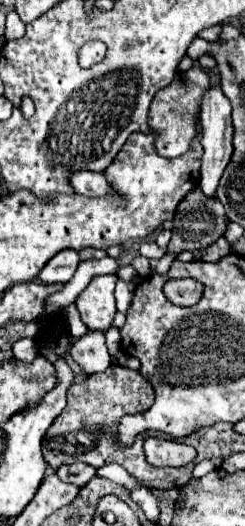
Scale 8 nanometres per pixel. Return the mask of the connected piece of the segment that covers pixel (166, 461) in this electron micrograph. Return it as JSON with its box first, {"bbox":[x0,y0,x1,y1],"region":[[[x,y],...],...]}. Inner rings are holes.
{"bbox":[144,437,194,467],"region":[[[148,437],[144,441],[144,453],[154,467],[182,467],[194,461],[194,447],[178,441],[166,441],[160,437]]]}

